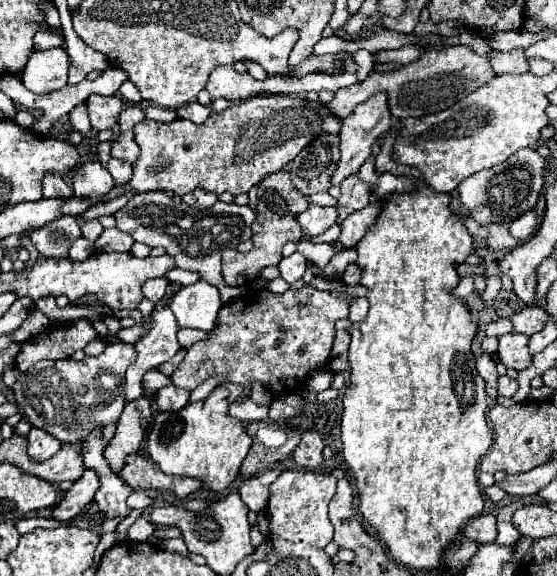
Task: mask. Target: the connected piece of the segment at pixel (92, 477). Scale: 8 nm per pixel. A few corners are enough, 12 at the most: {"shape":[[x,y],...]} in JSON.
{"shape":[[84,470],[54,508],[56,520],[80,514],[98,492],[98,474]]}

